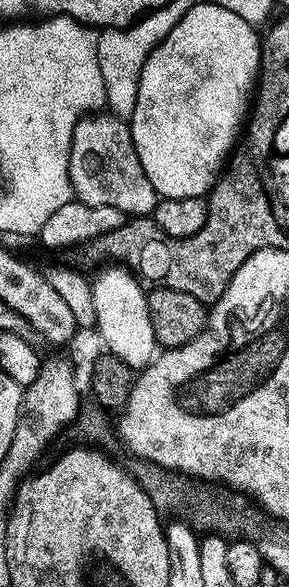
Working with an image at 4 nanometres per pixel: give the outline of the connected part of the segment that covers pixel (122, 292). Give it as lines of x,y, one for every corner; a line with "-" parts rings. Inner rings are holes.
119,264
105,265
97,274
100,275
91,279
95,329
100,330
101,340
108,345
105,346
107,353
118,356
133,368
147,366
156,357
158,347
154,340
154,328
150,324
148,295
141,279

